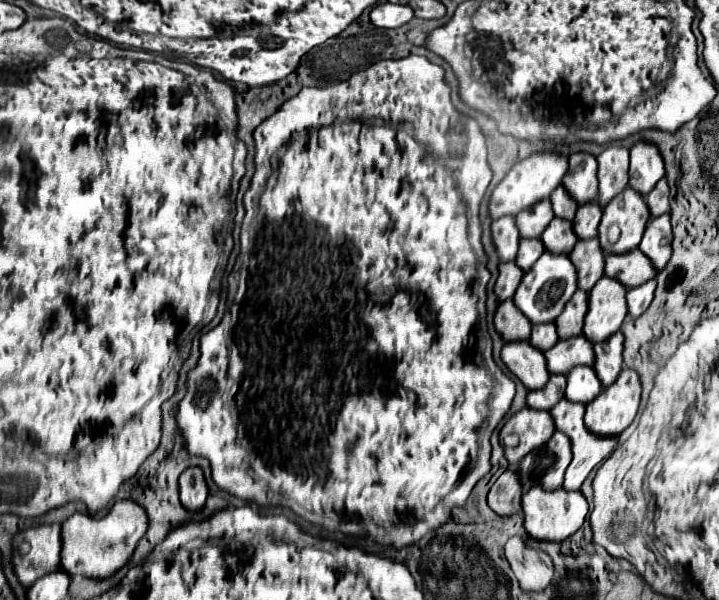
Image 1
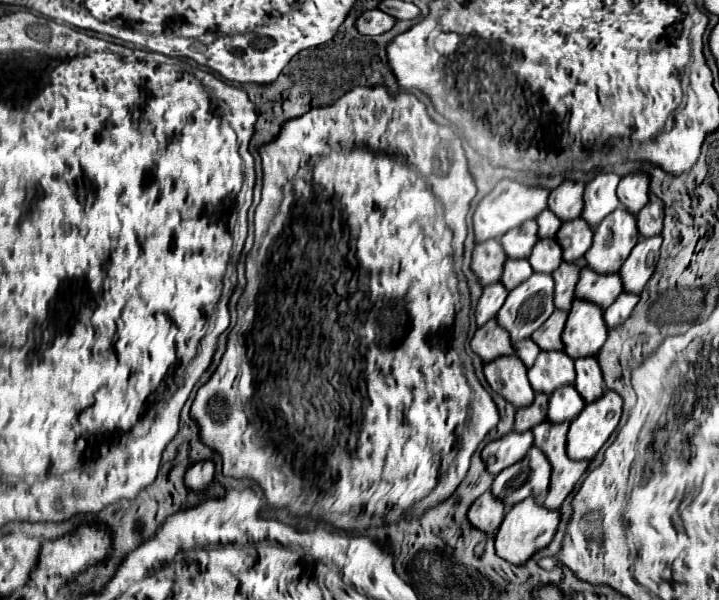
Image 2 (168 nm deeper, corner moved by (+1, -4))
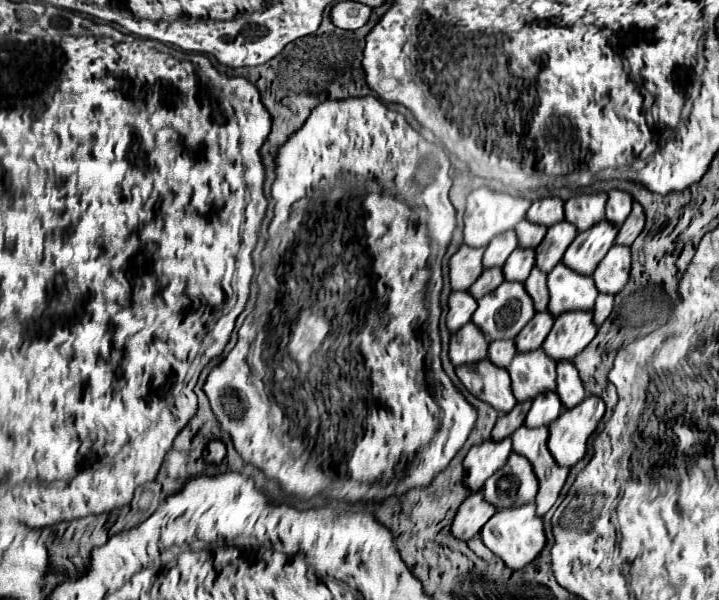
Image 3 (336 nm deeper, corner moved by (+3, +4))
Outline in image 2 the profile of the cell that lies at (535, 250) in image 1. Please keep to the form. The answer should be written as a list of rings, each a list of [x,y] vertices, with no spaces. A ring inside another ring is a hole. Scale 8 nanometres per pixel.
[[[523,258],[523,260],[507,260],[501,282],[505,284],[507,290],[513,290],[523,280],[527,280],[531,274],[533,274],[533,270],[531,270],[531,264],[527,264],[527,258]]]

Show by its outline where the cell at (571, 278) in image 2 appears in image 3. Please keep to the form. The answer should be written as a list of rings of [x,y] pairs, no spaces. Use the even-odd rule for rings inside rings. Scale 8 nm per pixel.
[[[533,268],[533,272],[525,280],[525,290],[529,292],[529,296],[533,296],[533,306],[537,308],[537,312],[545,312],[547,310],[549,294],[547,294],[545,280],[547,280],[547,274],[543,274],[537,268]]]

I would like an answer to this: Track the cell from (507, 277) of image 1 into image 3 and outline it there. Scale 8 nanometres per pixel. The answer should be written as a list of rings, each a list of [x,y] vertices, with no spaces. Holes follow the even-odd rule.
[[[451,292],[447,304],[449,304],[447,328],[453,334],[471,320],[471,316],[477,308],[477,302],[475,302],[475,298],[471,298],[469,292]]]

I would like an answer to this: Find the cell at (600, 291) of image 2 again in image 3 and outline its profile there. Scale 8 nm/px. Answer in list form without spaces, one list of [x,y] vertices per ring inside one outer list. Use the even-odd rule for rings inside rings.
[[[557,264],[557,268],[549,272],[547,284],[551,316],[559,316],[569,310],[591,310],[599,294],[591,276],[577,274],[563,264]]]

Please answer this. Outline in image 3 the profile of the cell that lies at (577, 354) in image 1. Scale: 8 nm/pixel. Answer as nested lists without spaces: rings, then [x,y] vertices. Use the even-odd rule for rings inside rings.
[[[541,348],[533,352],[519,352],[507,368],[515,400],[525,402],[533,400],[533,396],[541,392],[555,390],[555,366],[557,362]]]

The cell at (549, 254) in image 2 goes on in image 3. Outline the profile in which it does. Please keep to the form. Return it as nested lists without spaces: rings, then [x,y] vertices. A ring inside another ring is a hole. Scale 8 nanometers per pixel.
[[[517,248],[509,260],[501,266],[501,272],[505,272],[505,282],[521,282],[529,276],[531,268],[535,264],[535,250],[523,250]]]

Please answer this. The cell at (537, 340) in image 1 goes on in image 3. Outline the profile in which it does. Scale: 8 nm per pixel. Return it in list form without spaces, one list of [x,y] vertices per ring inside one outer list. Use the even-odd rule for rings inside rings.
[[[495,340],[495,342],[489,342],[487,360],[491,364],[497,364],[499,368],[507,368],[511,364],[513,356],[515,356],[513,340]]]

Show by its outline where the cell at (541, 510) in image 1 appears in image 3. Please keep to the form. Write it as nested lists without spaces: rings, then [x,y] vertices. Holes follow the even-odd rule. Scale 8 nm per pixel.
[[[525,504],[521,508],[505,508],[495,512],[495,516],[481,528],[481,540],[511,570],[521,570],[529,562],[533,562],[547,542],[543,520],[535,514],[535,504]]]

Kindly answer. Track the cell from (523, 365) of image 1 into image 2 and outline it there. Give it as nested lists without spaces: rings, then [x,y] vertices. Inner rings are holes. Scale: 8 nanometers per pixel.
[[[515,354],[485,364],[485,378],[515,408],[529,406],[535,400],[535,390],[531,390],[531,382],[527,380],[527,366]]]

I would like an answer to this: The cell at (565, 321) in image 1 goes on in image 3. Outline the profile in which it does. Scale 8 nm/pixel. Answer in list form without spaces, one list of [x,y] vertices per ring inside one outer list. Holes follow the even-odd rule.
[[[539,312],[533,316],[533,320],[517,334],[515,344],[517,352],[527,352],[527,350],[537,350],[545,342],[545,336],[549,334],[553,326],[553,316],[549,312]]]

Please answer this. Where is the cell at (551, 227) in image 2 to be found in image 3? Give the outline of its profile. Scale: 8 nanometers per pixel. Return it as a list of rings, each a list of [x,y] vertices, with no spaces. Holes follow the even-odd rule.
[[[521,220],[521,222],[517,224],[515,232],[517,232],[519,248],[533,248],[533,246],[537,246],[537,244],[543,240],[547,228],[539,226],[539,224],[529,224],[527,220]]]

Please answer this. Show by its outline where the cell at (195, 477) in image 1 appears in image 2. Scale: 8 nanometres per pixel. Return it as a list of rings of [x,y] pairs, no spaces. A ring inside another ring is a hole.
[[[203,460],[203,462],[193,464],[193,466],[187,470],[183,482],[185,482],[185,486],[187,486],[189,490],[201,492],[201,490],[205,490],[205,488],[211,484],[211,480],[213,480],[213,462]]]

